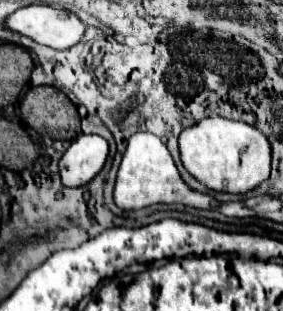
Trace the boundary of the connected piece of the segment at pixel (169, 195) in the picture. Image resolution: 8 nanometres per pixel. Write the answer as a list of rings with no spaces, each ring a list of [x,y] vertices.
[[[138,130],[132,134],[128,140],[118,178],[116,178],[116,188],[114,188],[114,202],[122,210],[140,210],[144,206],[152,204],[184,204],[184,206],[194,206],[194,208],[208,208],[208,194],[192,190],[180,176],[172,154],[168,152],[166,144],[152,132]]]

